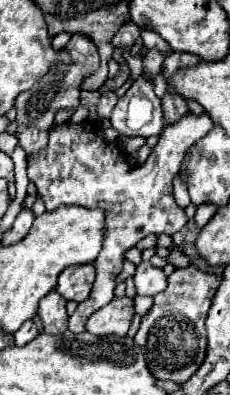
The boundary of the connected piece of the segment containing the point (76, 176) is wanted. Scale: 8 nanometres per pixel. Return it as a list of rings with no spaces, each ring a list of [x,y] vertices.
[[[187,113],[177,123],[171,123],[159,135],[157,145],[151,149],[147,161],[139,167],[129,167],[115,143],[103,139],[103,131],[97,123],[83,121],[79,125],[53,125],[49,145],[39,155],[29,155],[27,175],[43,195],[45,209],[55,211],[63,205],[79,205],[87,209],[103,209],[105,229],[103,247],[95,259],[97,279],[93,283],[89,299],[79,303],[75,313],[69,317],[69,329],[73,333],[85,331],[85,321],[93,311],[101,309],[113,299],[115,271],[123,265],[123,253],[135,247],[137,241],[151,233],[173,235],[187,223],[183,209],[173,201],[173,179],[179,173],[185,151],[213,127],[207,113]]]

